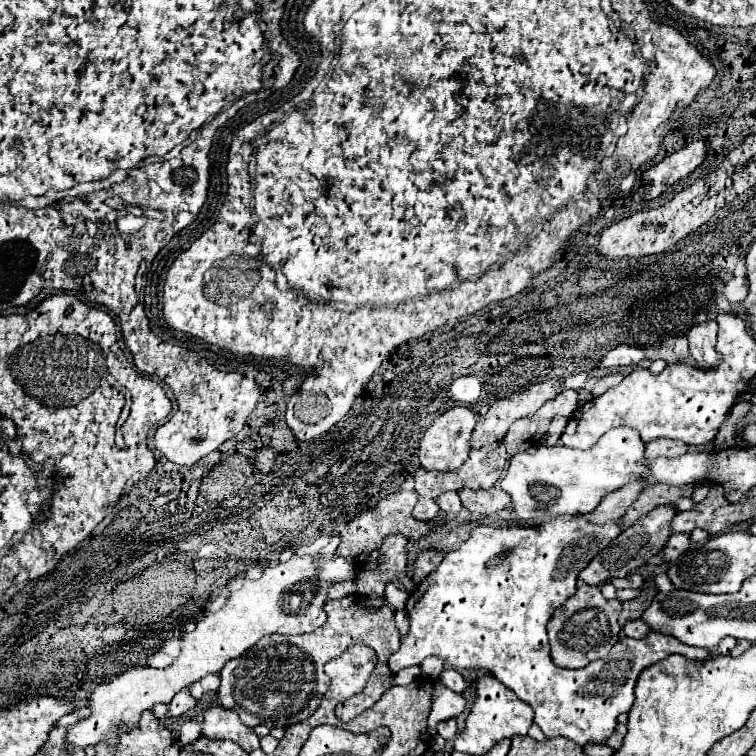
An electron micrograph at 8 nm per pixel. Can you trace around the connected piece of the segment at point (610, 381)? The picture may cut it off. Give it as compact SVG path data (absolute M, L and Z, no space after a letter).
M621 372L607 375L597 380L594 388L592 389L593 396L597 397L605 393L608 389L618 385L624 379L624 375Z

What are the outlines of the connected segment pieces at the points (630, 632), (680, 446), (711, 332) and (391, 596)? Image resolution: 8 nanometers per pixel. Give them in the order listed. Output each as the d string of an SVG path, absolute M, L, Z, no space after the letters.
M636 619L636 621L628 621L622 631L624 631L624 635L628 635L632 639L644 639L650 633L650 627L642 619Z
M656 439L646 445L646 459L656 459L656 457L680 457L688 451L688 447L682 441L674 439Z
M708 321L708 323L696 323L686 333L690 341L690 353L700 369L708 369L720 363L720 355L716 353L716 329L718 325L714 321Z
M388 583L386 585L386 597L388 597L388 603L396 609L396 611L402 611L406 601L408 601L408 593L406 591L400 591L394 583Z

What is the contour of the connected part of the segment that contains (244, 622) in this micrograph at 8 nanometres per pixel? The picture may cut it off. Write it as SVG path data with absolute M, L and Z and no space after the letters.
M292 555L286 563L278 563L274 567L266 567L262 571L260 579L246 579L240 589L236 589L236 591L232 591L228 595L228 605L224 609L220 609L218 613L210 611L210 613L194 619L196 628L188 629L186 635L182 636L182 653L180 653L176 663L172 663L166 669L134 667L134 669L122 673L120 677L116 677L114 681L98 685L90 693L90 697L88 697L90 715L86 719L78 721L76 725L68 727L68 735L66 735L68 749L74 749L74 747L86 749L88 745L96 745L98 741L108 741L110 745L116 745L116 741L120 741L122 729L124 727L132 729L132 725L136 725L136 721L140 719L142 711L152 709L158 703L168 703L182 687L192 685L194 681L200 681L206 673L218 673L228 659L240 657L240 653L250 649L264 635L272 635L272 633L296 635L296 633L306 633L306 631L314 631L314 629L322 627L326 623L326 619L328 619L328 615L324 613L324 605L328 601L328 587L338 583L338 581L348 581L348 579L354 579L354 577L356 577L356 565L352 565L350 561L344 561L342 557L318 557L318 555L304 555L302 557L302 555Z

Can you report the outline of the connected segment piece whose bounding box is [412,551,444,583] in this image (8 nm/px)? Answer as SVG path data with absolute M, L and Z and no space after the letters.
M422 551L414 563L414 583L420 583L424 577L428 577L428 573L432 573L432 569L436 569L436 565L440 565L442 561L442 553L436 551Z

